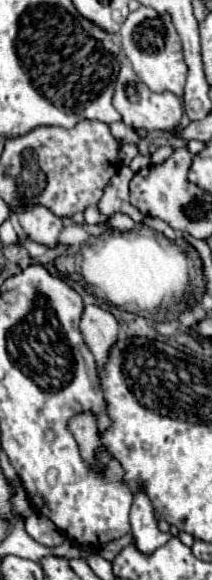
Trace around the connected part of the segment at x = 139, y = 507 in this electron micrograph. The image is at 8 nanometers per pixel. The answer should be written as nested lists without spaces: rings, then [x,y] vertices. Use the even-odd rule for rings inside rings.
[[[138,490],[134,494],[134,502],[132,502],[132,510],[130,510],[130,524],[132,524],[134,542],[144,554],[154,552],[158,546],[166,544],[172,538],[170,532],[162,534],[158,530],[154,506],[144,490]]]

